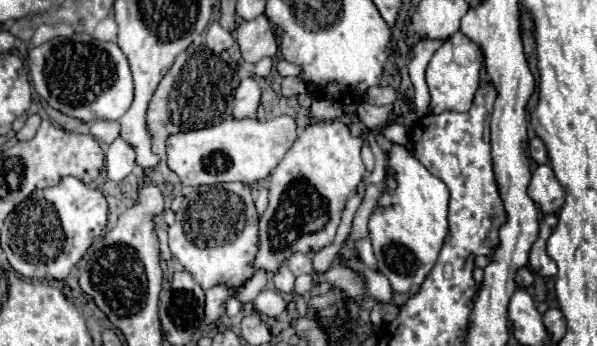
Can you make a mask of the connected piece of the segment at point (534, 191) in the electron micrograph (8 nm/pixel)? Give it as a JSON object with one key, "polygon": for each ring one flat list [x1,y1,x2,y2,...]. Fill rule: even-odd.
{"polygon":[[538,166,534,170,528,194,542,208,544,214,558,214,560,206,564,206,564,190,550,166]]}

